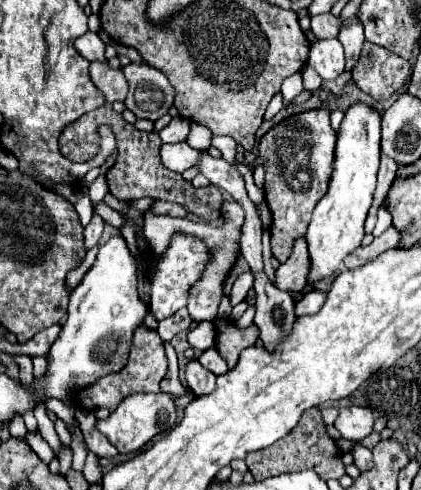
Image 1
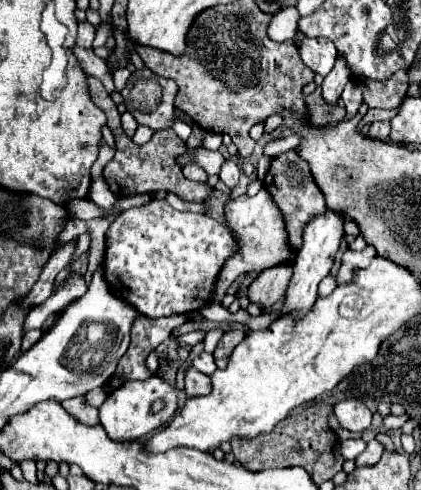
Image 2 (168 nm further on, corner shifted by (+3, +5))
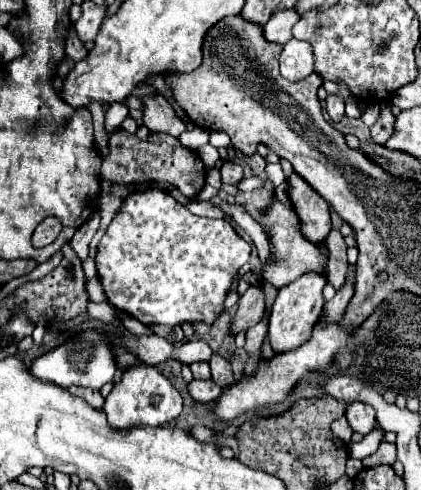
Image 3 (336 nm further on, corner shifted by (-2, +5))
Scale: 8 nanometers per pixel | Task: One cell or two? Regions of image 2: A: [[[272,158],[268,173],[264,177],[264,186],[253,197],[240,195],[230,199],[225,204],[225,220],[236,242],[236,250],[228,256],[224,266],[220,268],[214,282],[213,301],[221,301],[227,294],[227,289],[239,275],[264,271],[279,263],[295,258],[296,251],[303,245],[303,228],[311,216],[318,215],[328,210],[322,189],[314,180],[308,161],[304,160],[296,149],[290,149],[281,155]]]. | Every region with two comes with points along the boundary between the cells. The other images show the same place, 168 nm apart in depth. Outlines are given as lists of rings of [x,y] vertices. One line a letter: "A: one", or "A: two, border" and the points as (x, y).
A: two, border (263, 188), (281, 212), (288, 245), (295, 251)

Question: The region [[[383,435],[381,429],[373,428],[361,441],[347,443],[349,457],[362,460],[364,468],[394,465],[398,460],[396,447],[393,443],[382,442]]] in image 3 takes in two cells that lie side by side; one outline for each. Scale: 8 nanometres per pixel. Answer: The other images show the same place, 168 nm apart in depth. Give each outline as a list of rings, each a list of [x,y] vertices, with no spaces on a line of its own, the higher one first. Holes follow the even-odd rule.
[[[373,428],[369,434],[364,435],[361,441],[357,443],[347,443],[346,446],[349,457],[360,460],[370,457],[370,455],[373,455],[373,453],[377,451],[379,444],[382,443],[383,435],[381,429]]]
[[[382,442],[379,444],[379,448],[377,448],[377,451],[375,451],[373,455],[362,459],[362,463],[364,468],[369,468],[377,467],[377,465],[392,466],[397,460],[395,445],[393,443]]]

